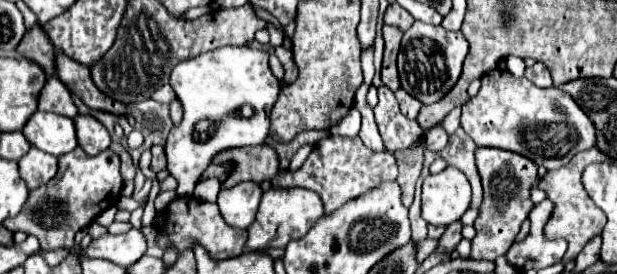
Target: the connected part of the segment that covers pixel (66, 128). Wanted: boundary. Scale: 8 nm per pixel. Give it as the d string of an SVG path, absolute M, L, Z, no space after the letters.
M36 111L22 129L30 145L56 157L76 149L76 127L74 121L56 113Z

